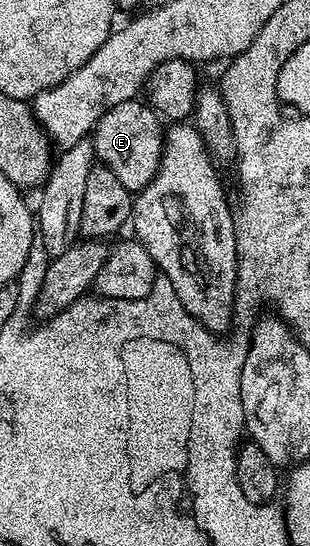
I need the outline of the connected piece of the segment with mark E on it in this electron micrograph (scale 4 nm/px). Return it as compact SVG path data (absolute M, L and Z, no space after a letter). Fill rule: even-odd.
M139 98L122 101L122 105L114 105L96 123L96 128L91 133L94 153L97 160L126 185L126 189L139 193L156 175L160 167L160 153L164 145L162 134L161 116L157 115L147 102Z

